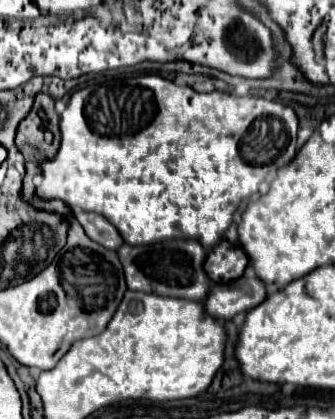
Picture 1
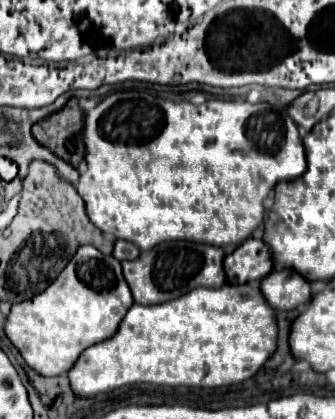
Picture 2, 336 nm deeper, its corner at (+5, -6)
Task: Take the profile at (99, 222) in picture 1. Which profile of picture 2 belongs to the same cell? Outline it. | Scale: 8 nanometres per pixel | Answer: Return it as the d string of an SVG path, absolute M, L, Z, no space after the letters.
M116 240L114 242L114 258L116 260L134 260L138 254L140 254L140 250L132 244L132 242L126 242L126 240Z

